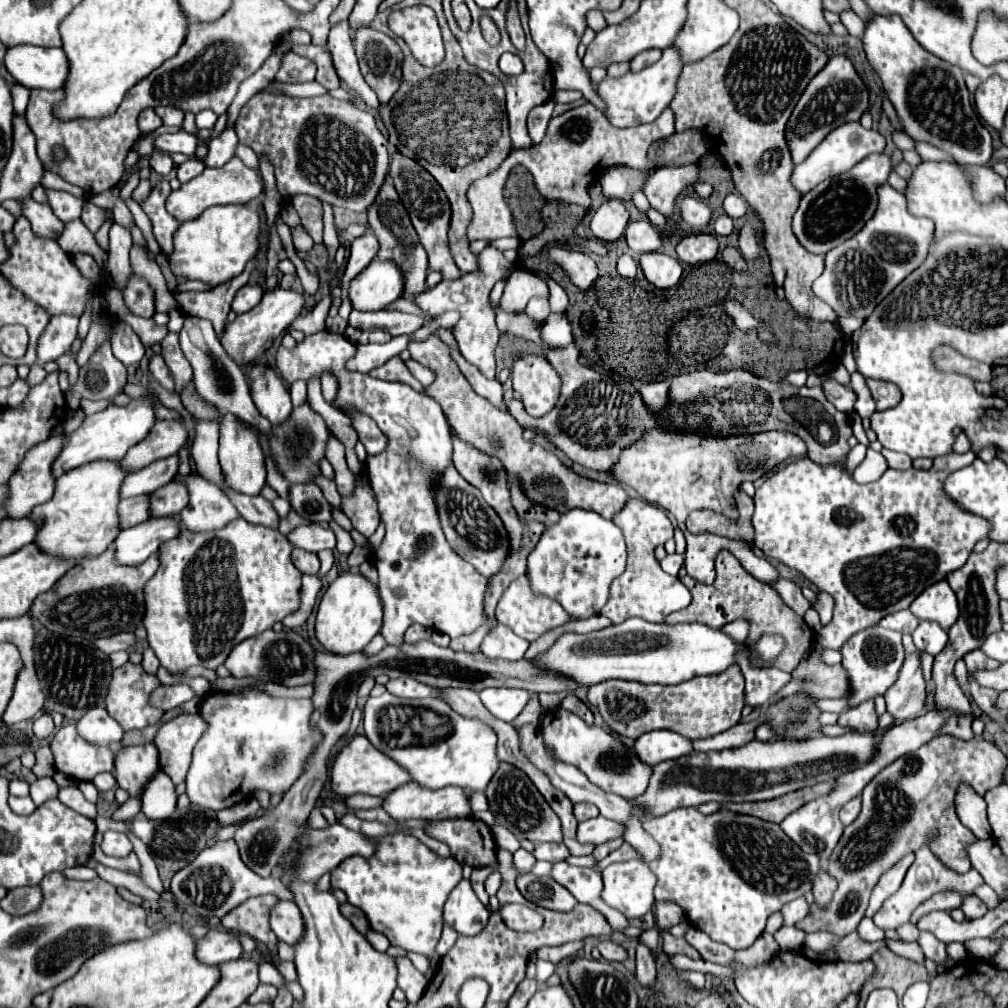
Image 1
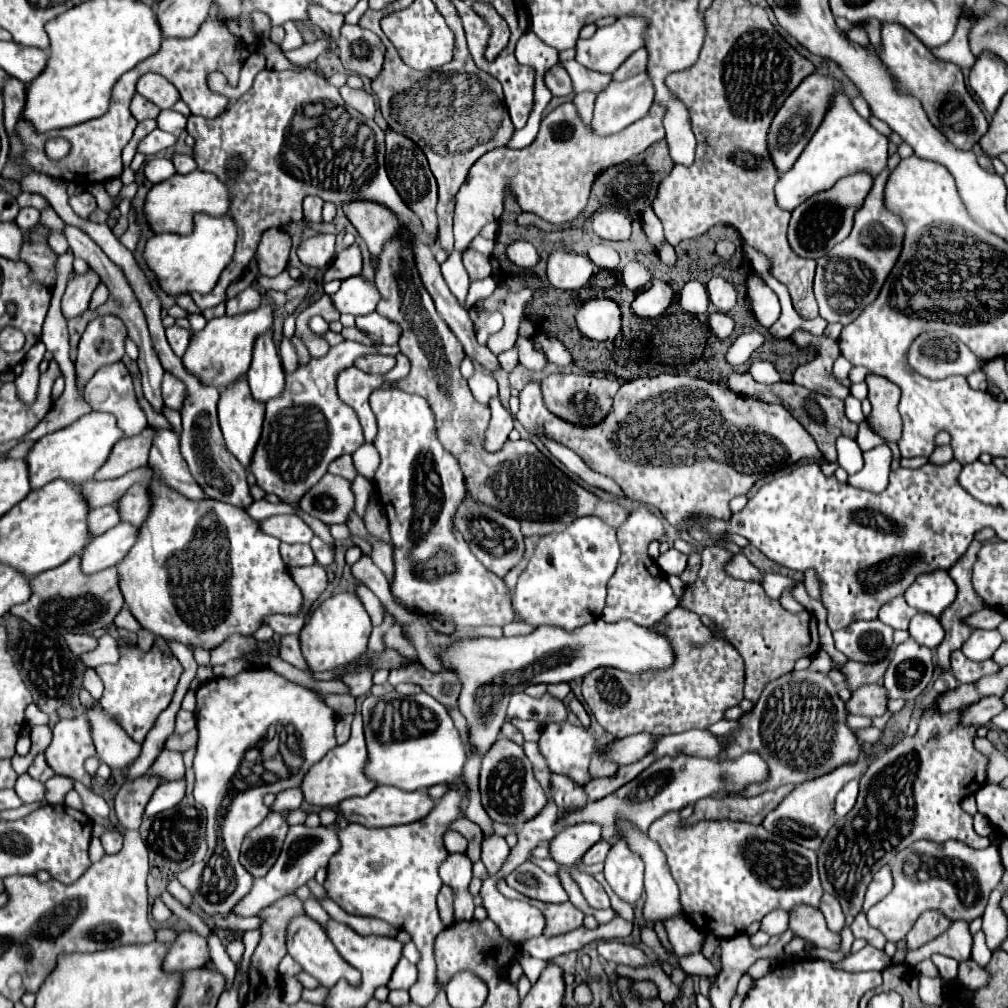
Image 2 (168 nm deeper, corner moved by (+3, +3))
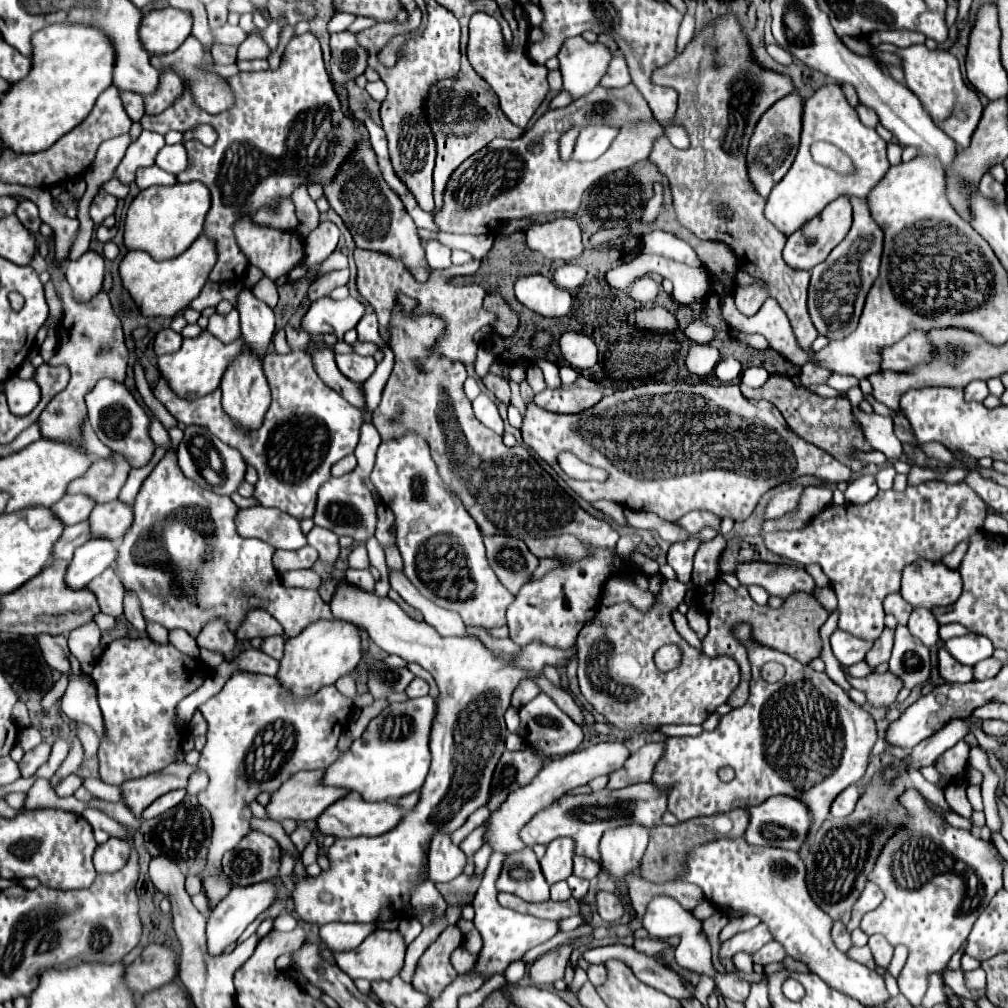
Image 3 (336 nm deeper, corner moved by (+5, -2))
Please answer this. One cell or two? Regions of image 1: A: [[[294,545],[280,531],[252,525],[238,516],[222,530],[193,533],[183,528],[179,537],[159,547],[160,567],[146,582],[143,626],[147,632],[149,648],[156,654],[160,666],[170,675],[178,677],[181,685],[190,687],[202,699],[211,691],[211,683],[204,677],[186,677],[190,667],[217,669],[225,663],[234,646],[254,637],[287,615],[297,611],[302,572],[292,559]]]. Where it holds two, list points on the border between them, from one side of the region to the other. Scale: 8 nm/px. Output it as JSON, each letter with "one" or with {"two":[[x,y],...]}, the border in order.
{"A":"one"}

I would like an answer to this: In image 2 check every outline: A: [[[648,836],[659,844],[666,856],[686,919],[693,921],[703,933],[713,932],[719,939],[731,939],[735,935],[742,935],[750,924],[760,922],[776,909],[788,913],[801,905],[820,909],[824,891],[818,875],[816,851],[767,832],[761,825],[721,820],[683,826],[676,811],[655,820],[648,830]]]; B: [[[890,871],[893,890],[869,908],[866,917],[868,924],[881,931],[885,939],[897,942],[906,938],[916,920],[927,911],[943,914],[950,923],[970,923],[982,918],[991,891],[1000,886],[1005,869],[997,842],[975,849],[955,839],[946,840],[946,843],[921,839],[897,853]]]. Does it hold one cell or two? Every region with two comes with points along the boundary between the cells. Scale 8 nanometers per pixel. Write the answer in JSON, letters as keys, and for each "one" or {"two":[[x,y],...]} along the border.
{"A":"one","B":"one"}

